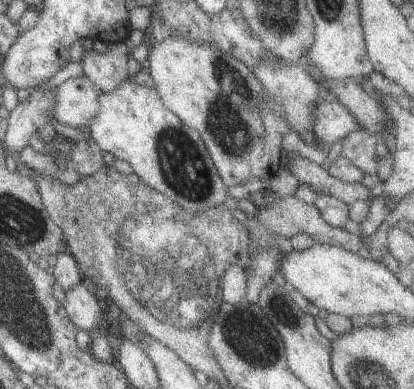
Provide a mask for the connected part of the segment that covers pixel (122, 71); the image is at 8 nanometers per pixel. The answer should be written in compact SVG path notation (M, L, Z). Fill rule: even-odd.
M108 43L108 51L96 53L86 51L80 59L80 67L84 77L88 77L94 87L102 93L116 89L122 81L126 81L126 59L130 55L130 47L126 43Z

